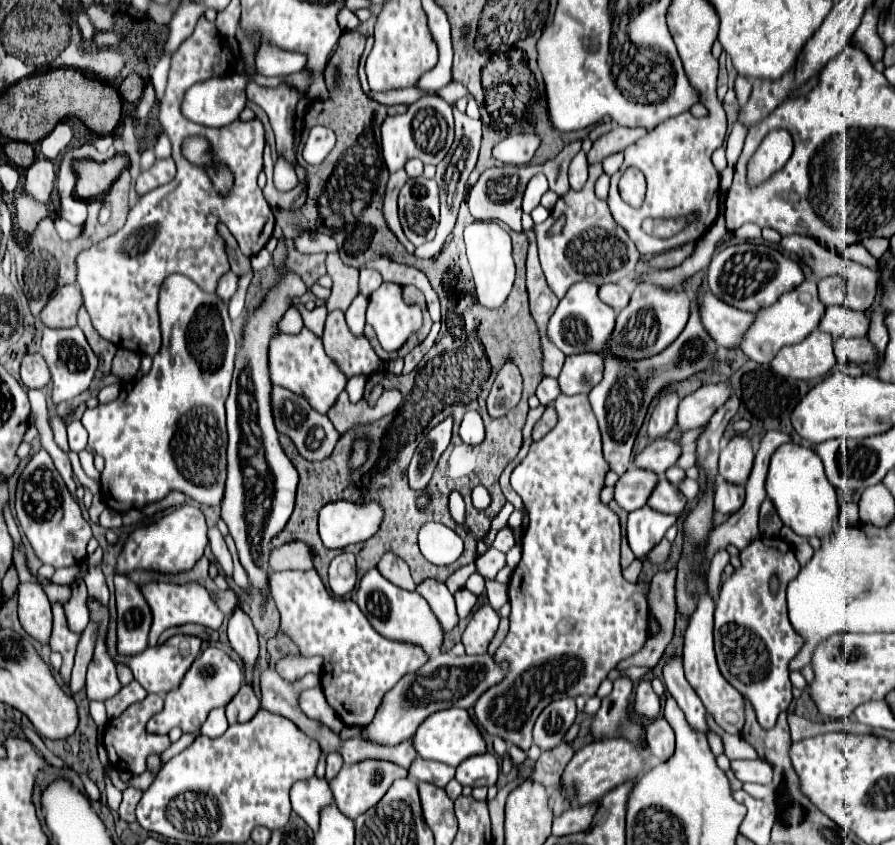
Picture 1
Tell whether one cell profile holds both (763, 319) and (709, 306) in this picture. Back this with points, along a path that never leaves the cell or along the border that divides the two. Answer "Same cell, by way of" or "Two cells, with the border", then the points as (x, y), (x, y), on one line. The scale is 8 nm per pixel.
Two cells, with the border (737, 349), (739, 344), (739, 337), (742, 337), (742, 334), (747, 330), (747, 327), (750, 326), (750, 324), (753, 322), (753, 313)

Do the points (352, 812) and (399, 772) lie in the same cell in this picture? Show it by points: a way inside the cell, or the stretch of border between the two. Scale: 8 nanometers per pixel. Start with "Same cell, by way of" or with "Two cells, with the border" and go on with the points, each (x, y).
Same cell, by way of (376, 792), (385, 782)

